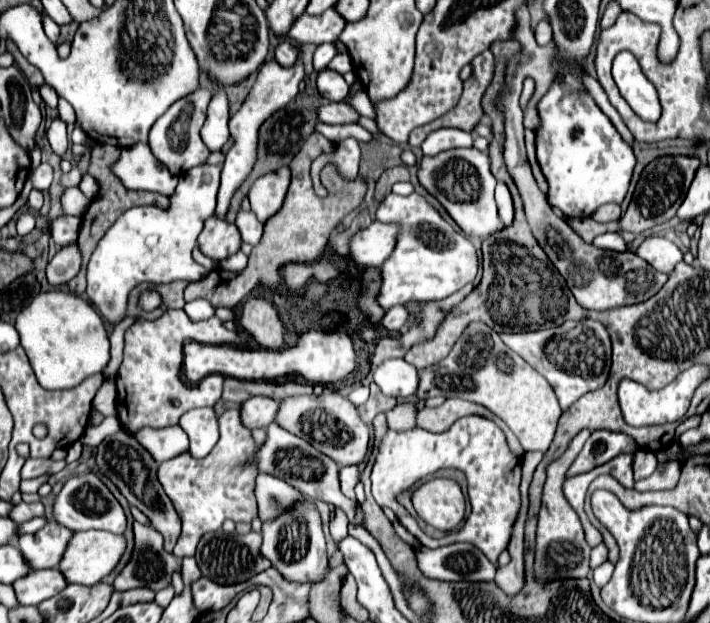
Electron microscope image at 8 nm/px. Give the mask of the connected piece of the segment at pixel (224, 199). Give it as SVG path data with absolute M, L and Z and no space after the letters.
M266 61L262 69L258 71L258 79L254 87L250 89L246 101L230 117L230 137L234 139L234 145L226 153L226 161L222 165L222 183L220 183L218 205L214 213L216 217L222 217L222 219L226 217L234 193L240 189L242 181L246 181L246 177L250 175L250 169L254 169L254 161L258 159L258 129L262 127L262 121L266 121L266 117L272 117L272 113L276 113L278 109L282 109L296 97L302 77L304 77L302 61L298 61L294 67L282 67L274 61Z

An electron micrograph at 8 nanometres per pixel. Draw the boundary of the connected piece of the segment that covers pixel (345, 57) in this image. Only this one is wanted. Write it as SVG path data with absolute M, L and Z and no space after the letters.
M342 53L342 55L334 57L334 61L328 65L328 69L338 71L340 75L344 75L344 73L352 71L352 61L350 61L350 55L348 55L348 53Z

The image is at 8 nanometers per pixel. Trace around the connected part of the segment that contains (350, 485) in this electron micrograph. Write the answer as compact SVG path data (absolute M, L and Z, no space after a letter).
M356 465L350 467L342 467L340 471L340 485L342 485L342 493L350 499L354 499L354 487L360 481L360 471Z

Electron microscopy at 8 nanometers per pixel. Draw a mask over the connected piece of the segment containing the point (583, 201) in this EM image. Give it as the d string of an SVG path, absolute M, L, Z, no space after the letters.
M570 73L558 75L550 91L542 97L538 109L542 125L536 131L536 155L542 173L550 185L548 203L558 207L566 217L590 217L598 207L606 203L622 205L632 181L636 157L632 149L622 141L610 119L596 107L594 99L586 93L580 79Z

